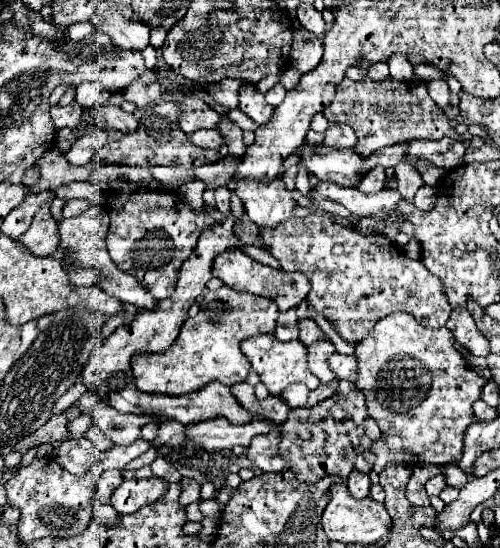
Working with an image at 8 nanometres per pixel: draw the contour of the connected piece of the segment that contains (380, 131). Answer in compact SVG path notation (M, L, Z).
M344 77L336 89L334 101L324 109L324 117L330 125L344 123L356 131L358 141L354 145L354 151L362 157L372 155L376 149L408 143L414 139L458 139L458 133L450 127L444 111L430 99L424 85L402 83L392 77L388 77L386 81L372 81L370 77L366 77L364 81L350 81Z

